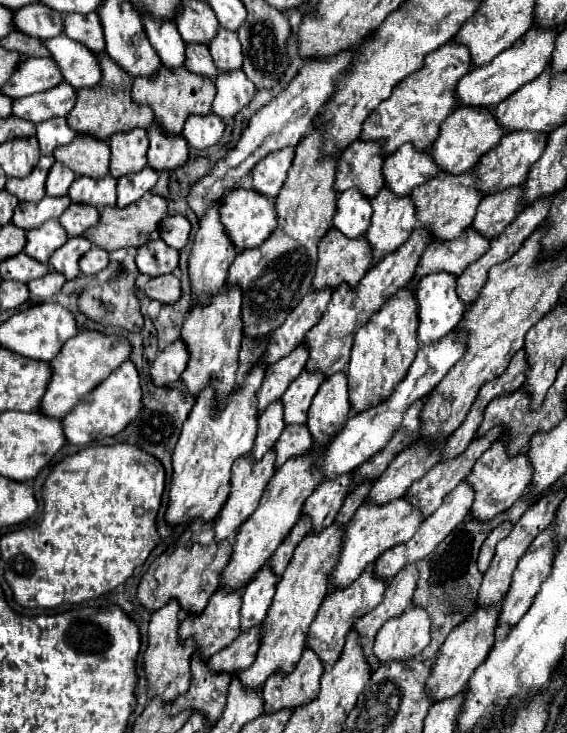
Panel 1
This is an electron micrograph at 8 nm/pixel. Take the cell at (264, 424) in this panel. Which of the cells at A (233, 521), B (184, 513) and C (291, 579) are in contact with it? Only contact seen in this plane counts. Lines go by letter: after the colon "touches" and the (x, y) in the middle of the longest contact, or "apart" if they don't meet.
A: touches (261, 457)
B: touches (255, 434)
C: apart

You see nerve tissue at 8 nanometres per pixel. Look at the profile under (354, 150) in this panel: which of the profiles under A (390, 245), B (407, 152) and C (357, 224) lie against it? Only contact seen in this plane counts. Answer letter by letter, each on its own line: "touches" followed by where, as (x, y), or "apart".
A: touches (376, 194)
B: touches (380, 171)
C: touches (356, 191)

